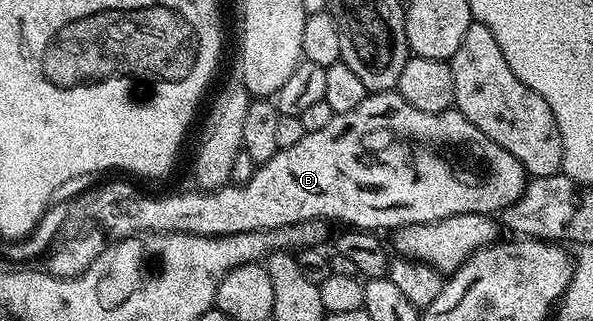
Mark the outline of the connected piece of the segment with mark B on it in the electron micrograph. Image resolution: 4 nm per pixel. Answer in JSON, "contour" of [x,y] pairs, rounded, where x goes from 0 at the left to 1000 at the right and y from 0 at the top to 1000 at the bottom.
{"contour":[[[668,283],[622,290],[612,308],[612,321],[605,321],[605,333],[599,333],[599,346],[565,352],[558,383],[551,383],[551,396],[545,396],[540,408],[531,408],[530,414],[518,414],[511,433],[504,433],[504,445],[497,445],[497,458],[469,464],[457,498],[445,502],[442,514],[433,517],[430,545],[423,545],[423,558],[417,558],[413,576],[388,570],[373,579],[371,589],[331,595],[332,601],[305,601],[300,614],[251,607],[245,626],[209,626],[182,670],[170,679],[164,698],[155,701],[150,717],[142,723],[142,735],[128,738],[128,745],[120,745],[118,751],[103,751],[81,791],[81,801],[84,801],[79,844],[89,863],[130,863],[140,844],[147,844],[147,832],[153,819],[160,819],[160,807],[167,807],[167,794],[174,794],[179,769],[192,763],[197,751],[206,751],[209,738],[229,738],[233,726],[320,726],[322,732],[342,732],[344,738],[374,738],[376,732],[403,732],[417,720],[476,713],[486,701],[503,701],[513,688],[546,688],[550,695],[577,688],[582,698],[577,704],[594,707],[602,720],[644,720],[642,713],[661,720],[676,710],[680,701],[727,695],[740,682],[754,682],[761,670],[781,670],[782,664],[838,670],[843,667],[847,651],[853,651],[862,632],[868,632],[868,620],[875,620],[875,607],[882,607],[887,573],[889,542],[875,508],[875,495],[868,495],[868,483],[848,470],[848,458],[841,458],[841,445],[821,433],[821,421],[815,421],[815,408],[808,408],[808,396],[801,396],[801,383],[794,383],[781,355],[772,352],[769,336],[755,340],[745,352],[722,352],[720,346],[705,346],[702,333],[688,327]]]}

